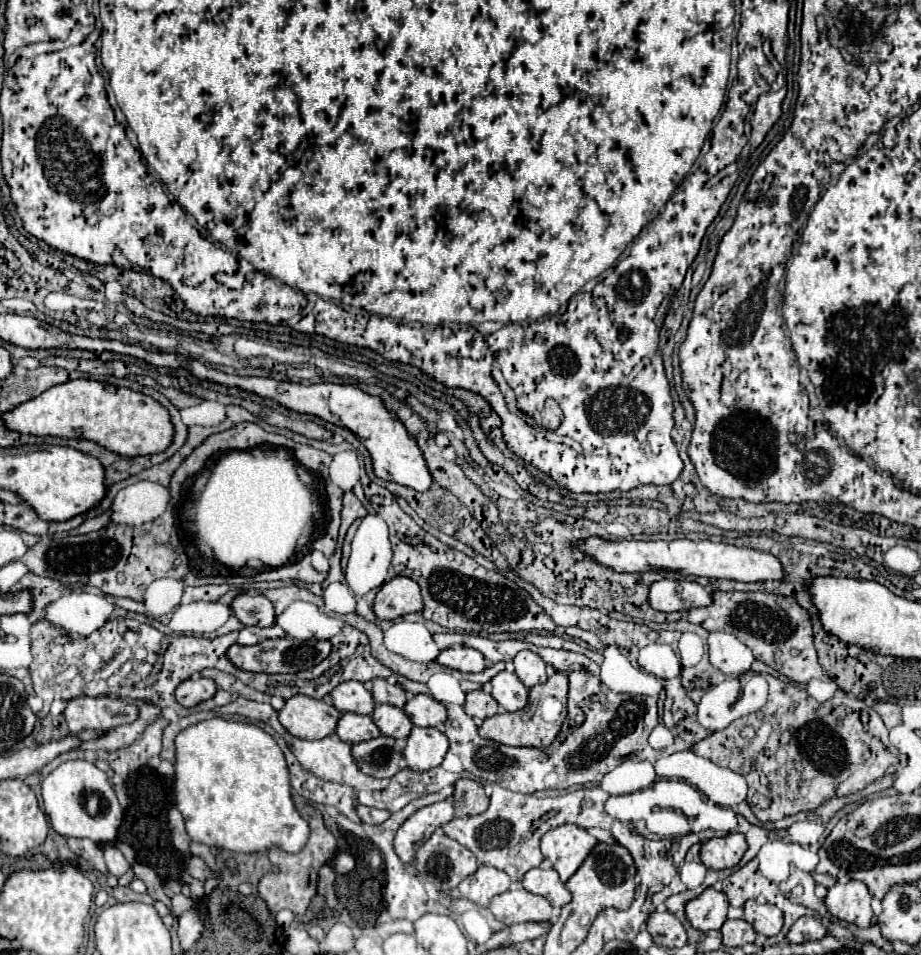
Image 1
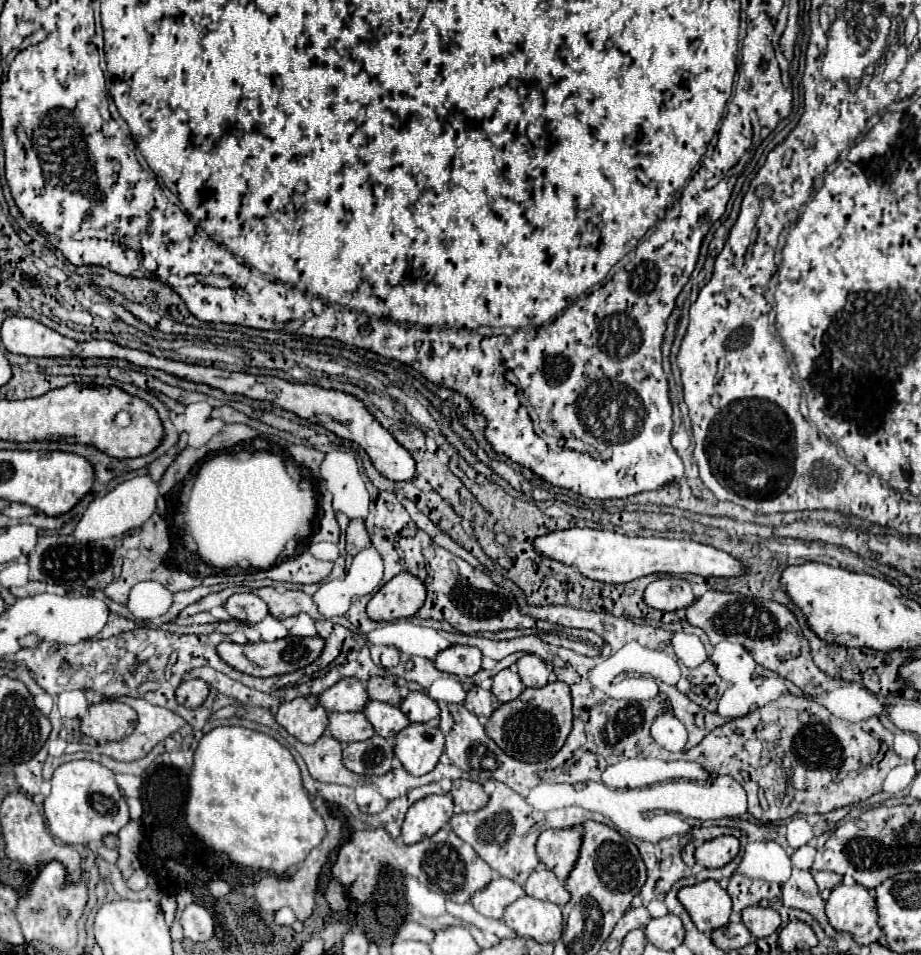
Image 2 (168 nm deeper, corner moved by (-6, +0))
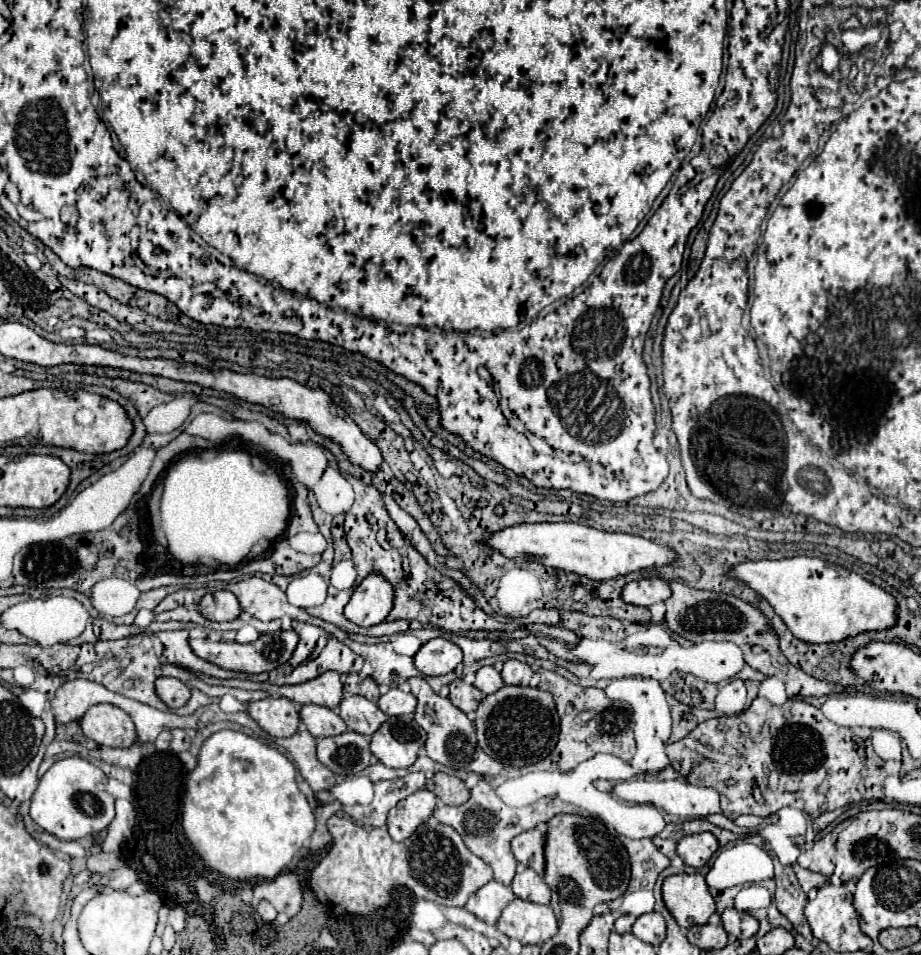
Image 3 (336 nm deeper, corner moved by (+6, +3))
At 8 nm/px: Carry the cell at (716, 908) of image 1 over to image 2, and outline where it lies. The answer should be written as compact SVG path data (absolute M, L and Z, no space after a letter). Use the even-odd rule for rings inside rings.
M702 881L692 891L684 887L678 891L678 899L702 933L728 925L732 901L716 881Z

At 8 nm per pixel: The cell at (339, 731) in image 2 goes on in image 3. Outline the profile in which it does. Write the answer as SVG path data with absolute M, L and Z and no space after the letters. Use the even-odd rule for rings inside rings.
M316 704L302 706L300 708L300 720L306 726L306 730L316 738L336 736L336 734L346 732L346 724L338 716L338 712L324 708L324 706L316 706Z

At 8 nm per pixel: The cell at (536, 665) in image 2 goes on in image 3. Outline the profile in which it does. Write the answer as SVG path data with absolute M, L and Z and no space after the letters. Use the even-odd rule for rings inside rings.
M508 660L502 668L502 680L504 684L514 684L514 686L528 686L532 678L532 668L524 662L518 660Z

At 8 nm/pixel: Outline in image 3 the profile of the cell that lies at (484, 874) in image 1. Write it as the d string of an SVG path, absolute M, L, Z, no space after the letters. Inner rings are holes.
M488 882L482 886L476 894L470 896L466 902L466 910L472 912L476 918L484 920L486 924L496 924L500 918L500 912L514 900L514 892L510 886L504 886L500 882Z

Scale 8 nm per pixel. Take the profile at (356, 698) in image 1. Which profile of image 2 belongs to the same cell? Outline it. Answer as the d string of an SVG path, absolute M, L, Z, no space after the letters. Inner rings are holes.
M348 677L348 679L340 679L336 685L326 689L318 697L318 701L328 711L344 713L344 711L362 711L370 699L366 685L354 677Z

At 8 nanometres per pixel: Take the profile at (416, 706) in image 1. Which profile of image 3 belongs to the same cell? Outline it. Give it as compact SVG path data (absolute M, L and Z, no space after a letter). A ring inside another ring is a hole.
M390 686L390 690L378 698L378 708L386 716L412 714L416 710L416 698L410 692L402 692L400 688Z

